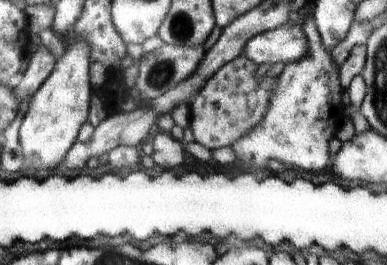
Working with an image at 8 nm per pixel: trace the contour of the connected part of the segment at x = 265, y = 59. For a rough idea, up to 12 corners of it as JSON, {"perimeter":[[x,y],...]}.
{"perimeter":[[301,24],[257,34],[243,46],[257,66],[303,60]]}

